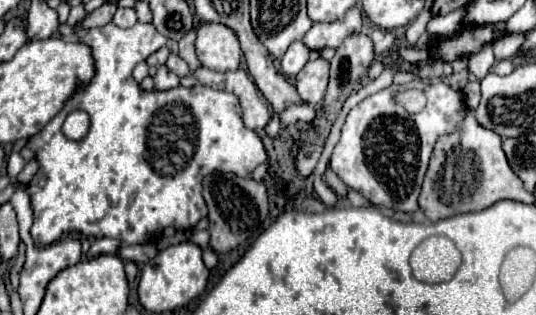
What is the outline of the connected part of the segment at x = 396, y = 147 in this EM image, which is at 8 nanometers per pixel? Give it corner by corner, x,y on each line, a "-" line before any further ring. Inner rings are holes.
421,80
407,86
393,84
351,108
341,130
341,140
337,142
329,164
349,188
361,192
373,206
415,212
419,208
417,196
421,192
421,182
427,172
433,144
439,134
449,134
455,122
459,122
459,110
463,108
461,104
463,94
441,82
433,86
425,86
-
407,88
421,88
425,92
427,106
423,112
409,114
395,102
395,92

